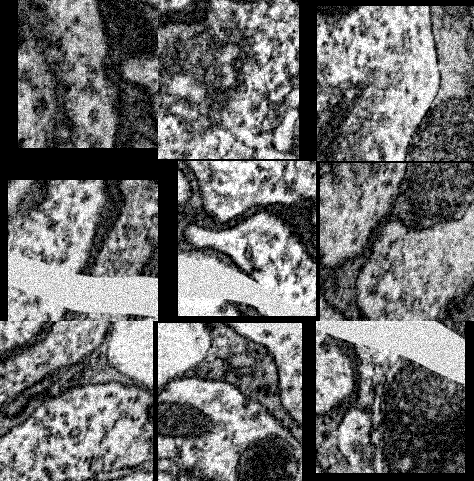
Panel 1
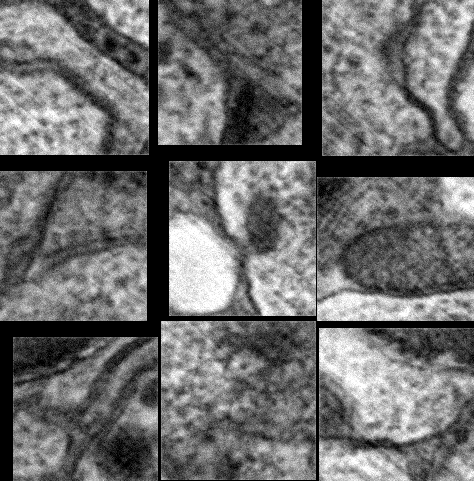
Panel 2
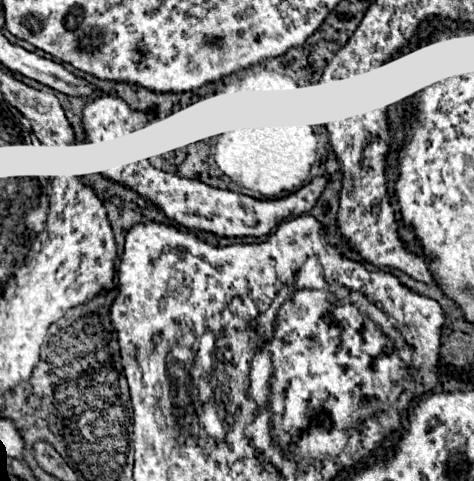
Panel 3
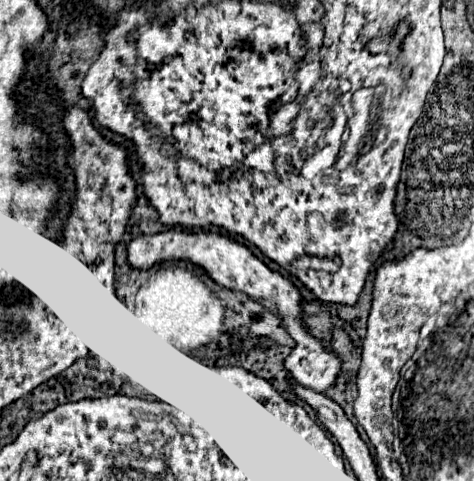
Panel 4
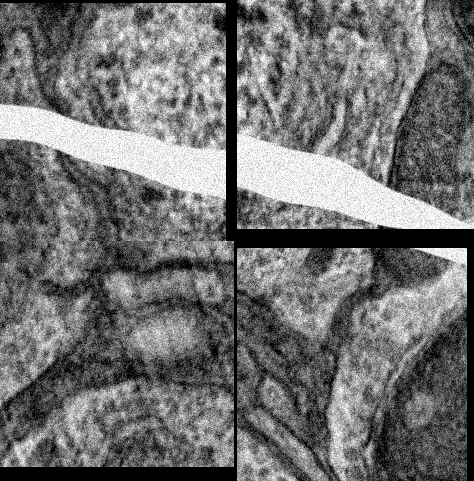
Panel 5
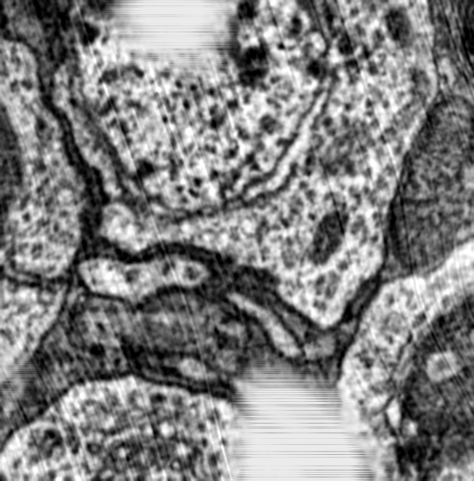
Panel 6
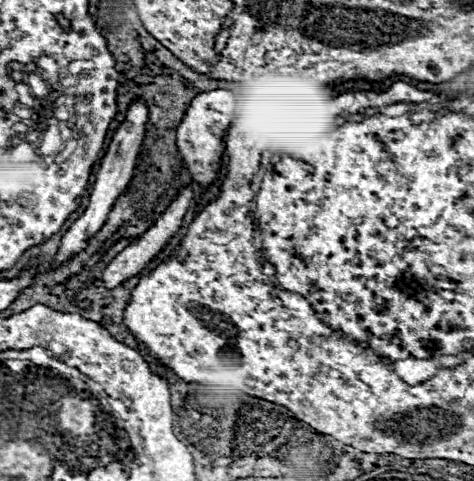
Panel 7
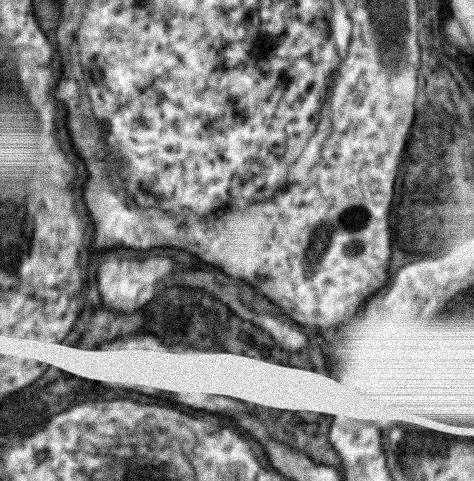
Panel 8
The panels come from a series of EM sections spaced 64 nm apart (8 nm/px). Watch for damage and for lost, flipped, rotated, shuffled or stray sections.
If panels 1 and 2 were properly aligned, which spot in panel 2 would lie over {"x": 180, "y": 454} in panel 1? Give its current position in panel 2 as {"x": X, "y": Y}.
{"x": 293, "y": 196}

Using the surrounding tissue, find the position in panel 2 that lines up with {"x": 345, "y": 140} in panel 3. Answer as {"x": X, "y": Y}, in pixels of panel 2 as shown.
{"x": 20, "y": 25}

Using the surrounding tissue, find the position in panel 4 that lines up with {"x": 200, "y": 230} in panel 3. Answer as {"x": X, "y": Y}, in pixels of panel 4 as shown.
{"x": 278, "y": 265}

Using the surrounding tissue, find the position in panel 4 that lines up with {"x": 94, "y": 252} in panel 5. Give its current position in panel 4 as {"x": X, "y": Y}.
{"x": 106, "y": 225}

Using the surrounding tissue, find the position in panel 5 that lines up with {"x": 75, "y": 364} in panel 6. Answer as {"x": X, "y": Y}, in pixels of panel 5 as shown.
{"x": 83, "y": 376}

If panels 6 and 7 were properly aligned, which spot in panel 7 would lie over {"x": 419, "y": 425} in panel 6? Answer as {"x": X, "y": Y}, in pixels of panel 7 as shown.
{"x": 18, "y": 375}

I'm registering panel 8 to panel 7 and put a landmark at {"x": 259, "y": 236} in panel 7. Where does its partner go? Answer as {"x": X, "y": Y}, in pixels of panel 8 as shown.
{"x": 233, "y": 205}

